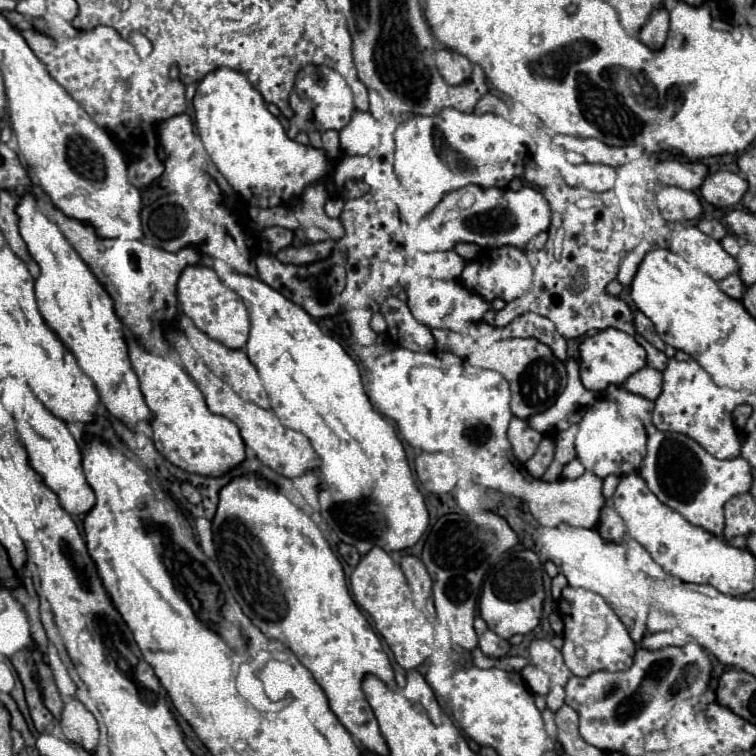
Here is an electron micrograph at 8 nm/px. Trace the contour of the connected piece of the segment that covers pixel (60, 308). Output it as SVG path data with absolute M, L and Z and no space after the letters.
M24 193L18 197L16 215L28 253L40 267L40 275L34 281L34 291L42 317L58 339L74 353L80 369L94 381L102 403L114 417L118 417L122 423L128 423L128 427L134 427L138 421L148 421L150 409L140 393L138 377L130 365L124 329L114 313L110 295L104 291L104 287L100 287L98 279L92 275L62 231L38 209L34 193Z

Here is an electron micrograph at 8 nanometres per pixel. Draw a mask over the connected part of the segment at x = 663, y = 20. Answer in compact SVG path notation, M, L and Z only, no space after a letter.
M658 7L650 15L650 19L646 21L646 25L640 29L638 39L644 45L652 47L652 49L660 49L664 45L666 33L668 33L668 11L664 7Z

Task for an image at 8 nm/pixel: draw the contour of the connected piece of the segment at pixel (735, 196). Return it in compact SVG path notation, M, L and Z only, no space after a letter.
M718 171L704 179L700 195L704 201L708 201L714 207L730 207L742 199L746 189L748 183L740 175L730 171Z

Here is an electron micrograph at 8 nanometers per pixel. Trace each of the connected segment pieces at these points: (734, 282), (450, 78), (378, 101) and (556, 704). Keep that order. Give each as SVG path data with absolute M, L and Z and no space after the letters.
M738 273L722 279L718 285L720 285L720 289L722 289L728 297L732 297L732 299L742 299L742 295L744 295L744 283L740 283Z
M438 49L436 55L434 55L434 59L436 59L436 65L440 67L440 73L444 75L446 83L460 85L472 73L472 63L464 55L460 55L458 51Z
M370 91L370 113L372 113L376 119L384 119L384 115L386 115L384 101L382 101L382 97L380 97L376 91Z
M556 685L554 691L550 691L550 693L546 695L546 703L548 703L548 709L550 709L550 711L560 709L560 707L564 705L564 689L562 689L560 685Z

